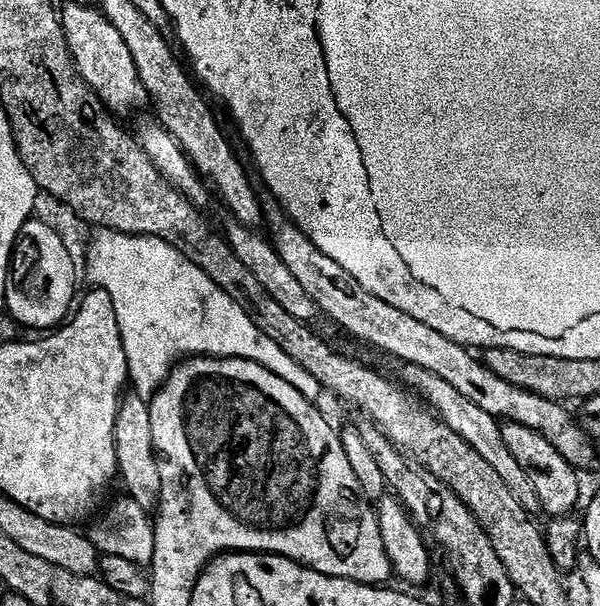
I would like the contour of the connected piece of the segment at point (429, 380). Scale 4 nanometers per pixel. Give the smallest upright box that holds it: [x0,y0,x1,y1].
[401,363,540,513]

